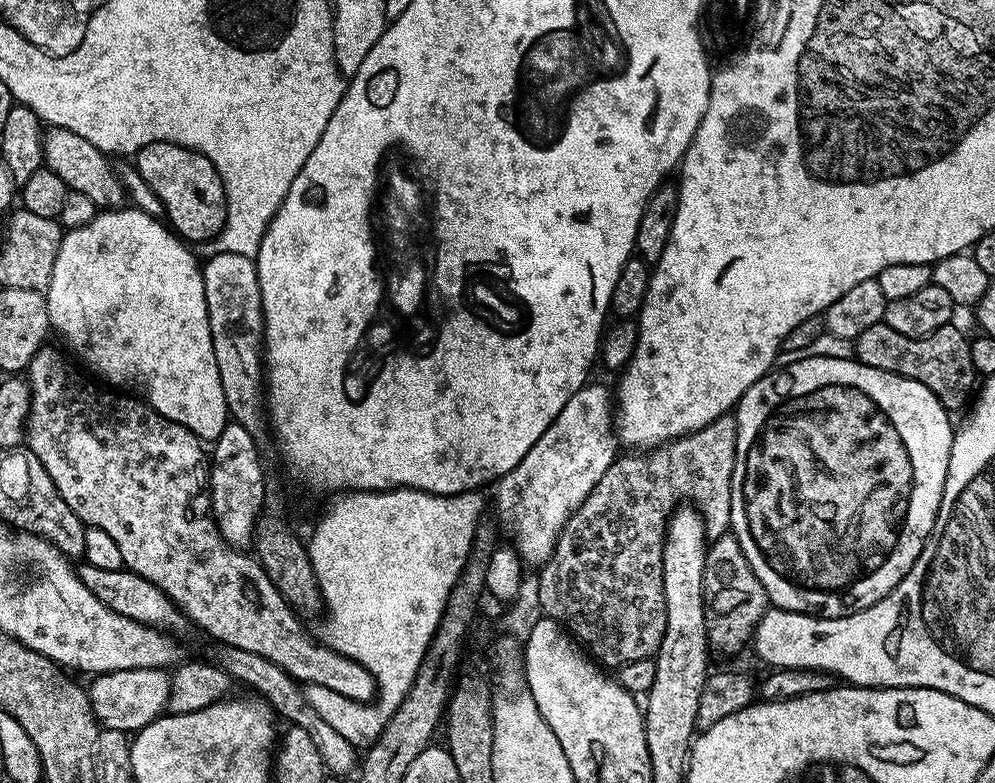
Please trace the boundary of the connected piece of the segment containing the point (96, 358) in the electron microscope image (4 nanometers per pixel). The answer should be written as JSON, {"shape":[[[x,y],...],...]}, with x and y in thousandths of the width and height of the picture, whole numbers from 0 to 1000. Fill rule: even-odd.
{"shape":[[[126,263],[97,269],[96,277],[89,286],[79,286],[78,290],[69,291],[64,296],[58,330],[54,330],[54,345],[46,369],[48,411],[53,425],[60,424],[61,432],[68,434],[69,442],[72,443],[71,453],[93,481],[102,480],[96,483],[106,492],[136,503],[156,526],[163,529],[163,534],[179,539],[179,544],[187,544],[187,549],[191,549],[203,564],[216,564],[223,549],[227,549],[231,533],[227,519],[227,503],[223,503],[223,483],[219,483],[219,462],[215,462],[215,437],[211,432],[211,406],[207,396],[203,337],[200,331],[197,333],[196,324],[188,315],[192,317],[168,285],[144,272],[139,264]]]}

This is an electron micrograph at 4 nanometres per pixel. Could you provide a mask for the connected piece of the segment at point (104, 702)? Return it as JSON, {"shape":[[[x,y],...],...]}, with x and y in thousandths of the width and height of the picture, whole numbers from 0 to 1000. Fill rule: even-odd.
{"shape":[[[161,853],[104,858],[95,862],[87,877],[91,904],[101,927],[130,937],[141,934],[168,905],[172,862]]]}

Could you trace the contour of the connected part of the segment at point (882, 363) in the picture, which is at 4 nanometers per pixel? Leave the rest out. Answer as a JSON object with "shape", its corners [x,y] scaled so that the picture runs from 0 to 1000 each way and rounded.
{"shape":[[[885,411],[862,427],[858,436],[858,455],[870,467],[901,475],[919,488],[927,488],[927,493],[934,496],[949,521],[960,524],[972,513],[977,494],[979,501],[983,490],[983,476],[975,457],[974,430],[969,430],[961,418],[960,413],[955,413],[939,421],[939,427],[911,432],[911,427],[903,427],[903,421],[894,421],[894,416]]]}

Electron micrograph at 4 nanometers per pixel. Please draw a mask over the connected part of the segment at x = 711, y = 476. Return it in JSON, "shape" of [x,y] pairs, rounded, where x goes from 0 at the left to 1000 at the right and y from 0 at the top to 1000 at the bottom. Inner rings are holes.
{"shape":[[[733,529],[718,534],[718,539],[706,544],[706,549],[682,557],[680,562],[673,562],[660,572],[643,575],[638,580],[620,581],[619,587],[609,600],[609,605],[601,610],[601,621],[593,626],[585,646],[581,646],[581,651],[577,651],[577,656],[569,667],[567,674],[571,679],[579,677],[581,672],[587,672],[591,679],[613,674],[617,674],[617,679],[621,677],[621,710],[609,710],[609,723],[613,720],[613,725],[609,725],[609,743],[613,746],[615,754],[619,754],[619,771],[623,769],[623,782],[621,787],[617,787],[617,779],[611,784],[613,789],[607,792],[607,815],[599,815],[599,829],[594,837],[604,849],[619,856],[625,848],[658,839],[665,820],[665,810],[669,810],[669,764],[665,728],[667,687],[671,677],[670,663],[688,641],[694,641],[699,653],[708,660],[708,677],[713,686],[729,683],[735,676],[734,636],[741,564],[740,534],[739,530]]]}

